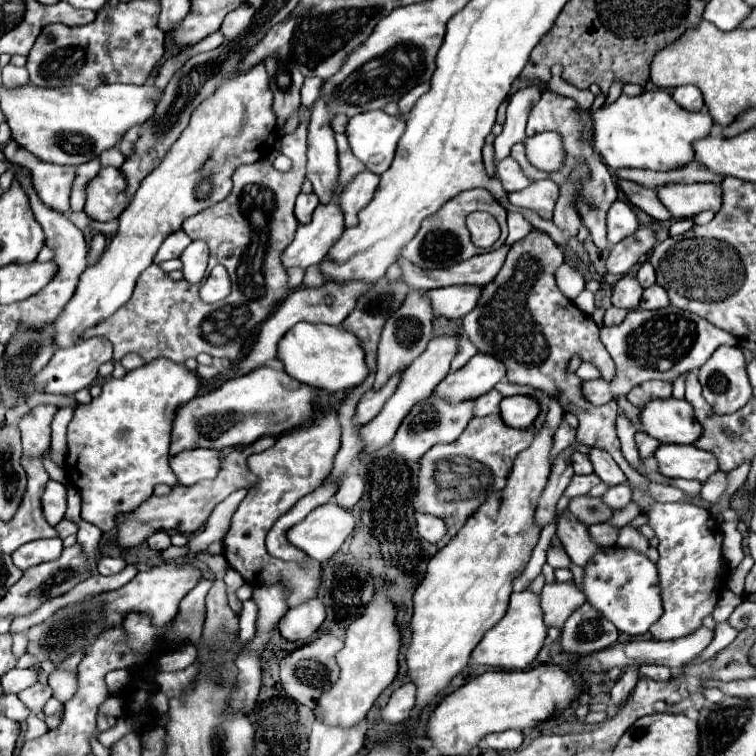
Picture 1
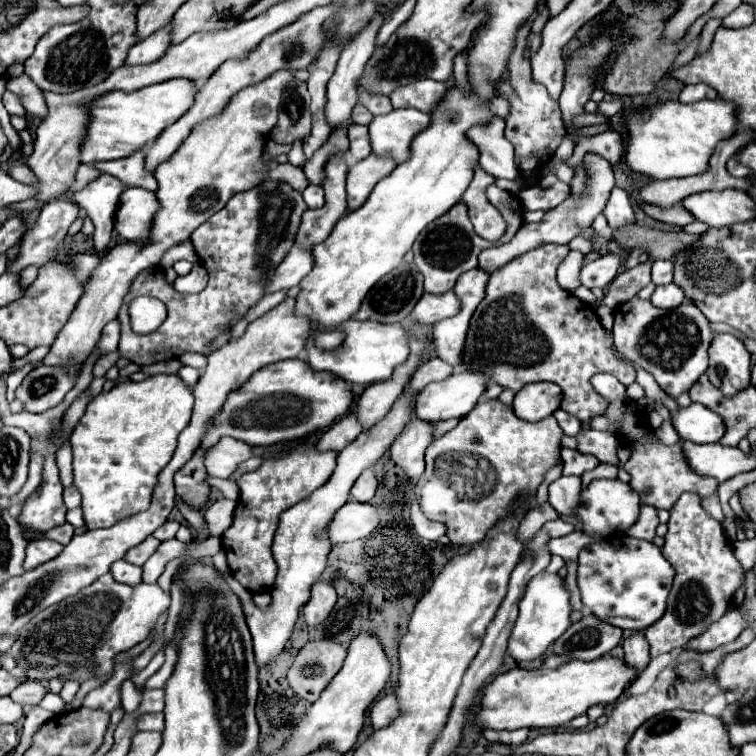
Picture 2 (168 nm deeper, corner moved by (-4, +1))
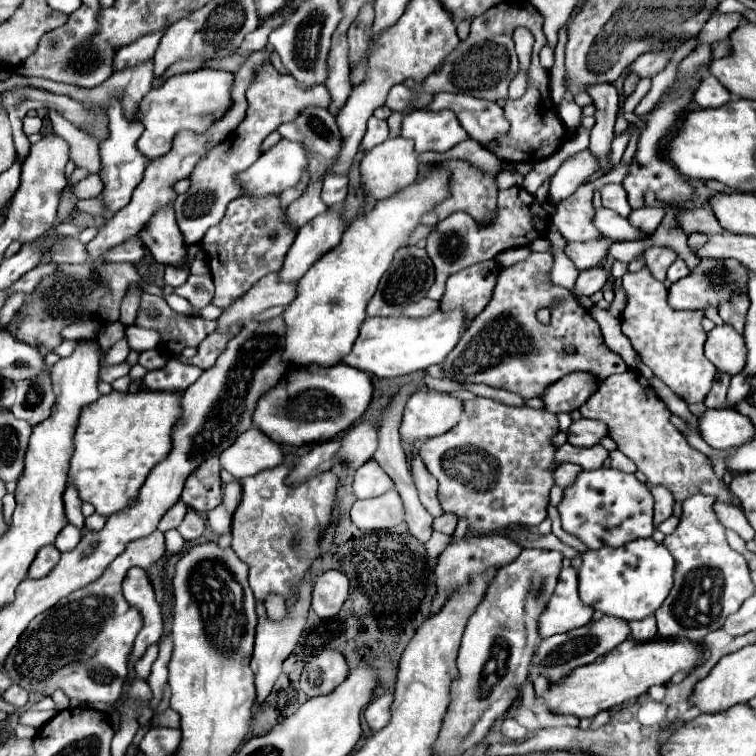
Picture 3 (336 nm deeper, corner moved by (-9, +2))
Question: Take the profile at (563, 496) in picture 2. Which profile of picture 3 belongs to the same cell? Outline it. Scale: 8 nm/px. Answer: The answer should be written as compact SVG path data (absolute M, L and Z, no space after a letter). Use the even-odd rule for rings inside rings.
M562 463L556 471L554 471L554 479L556 479L556 485L566 489L574 483L574 477L578 477L580 473L580 467L578 465L572 465L572 463Z

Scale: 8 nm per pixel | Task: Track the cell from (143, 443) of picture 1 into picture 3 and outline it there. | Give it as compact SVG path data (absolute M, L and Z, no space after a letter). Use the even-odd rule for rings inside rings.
M136 391L100 395L98 401L82 409L76 435L74 455L70 459L68 483L78 487L80 499L94 505L98 515L110 517L134 497L150 469L170 453L170 437L180 417L180 397L174 391Z

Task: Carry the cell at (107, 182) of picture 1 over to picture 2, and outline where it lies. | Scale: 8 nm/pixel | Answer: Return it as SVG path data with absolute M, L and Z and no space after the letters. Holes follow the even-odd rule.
M143 188L125 190L125 196L121 196L121 206L117 210L115 230L129 242L147 242L153 228L153 216L159 208L161 206L155 192Z

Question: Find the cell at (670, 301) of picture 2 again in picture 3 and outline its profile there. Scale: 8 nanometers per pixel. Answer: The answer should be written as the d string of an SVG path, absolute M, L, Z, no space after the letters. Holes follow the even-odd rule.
M704 259L688 277L672 283L668 289L668 301L672 309L704 309L706 305L720 305L734 293L746 291L748 269L734 259Z

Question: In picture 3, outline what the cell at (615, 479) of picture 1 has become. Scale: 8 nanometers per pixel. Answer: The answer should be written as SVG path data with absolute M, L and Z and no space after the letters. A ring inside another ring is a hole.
M580 419L580 421L574 421L570 425L570 429L568 429L568 443L576 445L576 447L594 447L608 435L610 433L608 433L606 425L602 425L602 421Z

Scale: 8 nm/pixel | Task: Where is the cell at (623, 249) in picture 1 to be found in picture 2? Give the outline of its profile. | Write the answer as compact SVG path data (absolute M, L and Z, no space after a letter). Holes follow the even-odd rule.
M619 254L601 256L581 268L579 282L585 288L595 288L595 286L605 288L617 276L617 270L621 264L623 264L623 256L619 256Z

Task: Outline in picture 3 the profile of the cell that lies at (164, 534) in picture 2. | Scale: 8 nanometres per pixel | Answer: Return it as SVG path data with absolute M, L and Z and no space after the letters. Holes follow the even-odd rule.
M178 501L178 503L176 503L176 505L162 517L158 529L160 529L162 533L164 533L164 531L170 531L170 529L176 529L176 527L182 523L186 511L188 511L188 507L186 507L182 501Z

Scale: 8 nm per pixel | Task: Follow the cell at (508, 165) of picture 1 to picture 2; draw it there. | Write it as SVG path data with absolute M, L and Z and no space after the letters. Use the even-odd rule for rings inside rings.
M493 116L491 122L469 128L465 136L477 146L479 164L485 172L493 174L495 178L515 180L519 170L513 160L513 144L505 138L503 130L505 130L505 120Z

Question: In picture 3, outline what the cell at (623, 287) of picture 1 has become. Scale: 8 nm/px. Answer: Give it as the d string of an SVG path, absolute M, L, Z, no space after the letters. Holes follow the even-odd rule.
M650 247L644 251L644 259L646 259L646 267L650 269L652 277L658 281L666 279L666 269L668 265L676 259L676 251L668 249L668 247Z

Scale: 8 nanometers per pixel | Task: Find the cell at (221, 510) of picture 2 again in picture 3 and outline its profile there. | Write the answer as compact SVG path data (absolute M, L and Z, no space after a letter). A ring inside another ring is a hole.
M228 483L224 487L224 501L222 501L222 505L226 507L228 513L234 513L234 509L238 507L240 497L242 497L242 493L240 493L240 485L238 483Z

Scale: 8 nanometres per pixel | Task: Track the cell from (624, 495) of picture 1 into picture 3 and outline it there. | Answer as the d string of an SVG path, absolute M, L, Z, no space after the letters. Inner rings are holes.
M594 469L594 471L582 471L578 475L578 479L574 481L574 485L570 485L564 491L564 499L558 505L558 513L562 519L562 527L564 531L576 535L582 539L582 543L588 549L600 549L600 547L618 547L618 545L626 545L632 539L640 539L640 537L650 537L654 531L654 523L652 523L652 493L650 489L640 483L634 475L630 473L622 473L618 469Z

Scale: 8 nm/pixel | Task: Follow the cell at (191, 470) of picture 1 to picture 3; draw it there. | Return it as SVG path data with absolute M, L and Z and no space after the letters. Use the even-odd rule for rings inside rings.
M258 429L242 433L234 445L220 453L220 465L236 477L248 477L258 471L270 469L284 463L282 447L268 439Z

